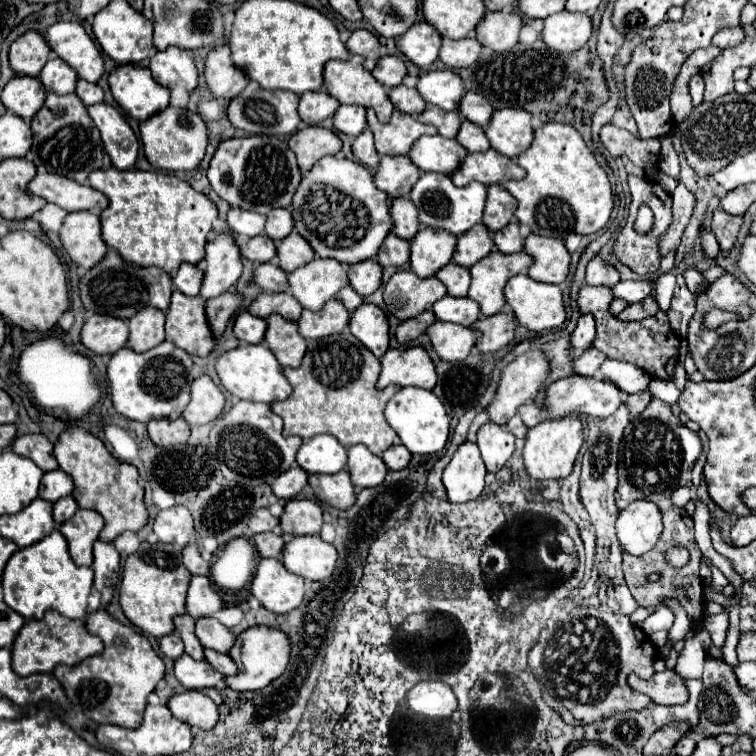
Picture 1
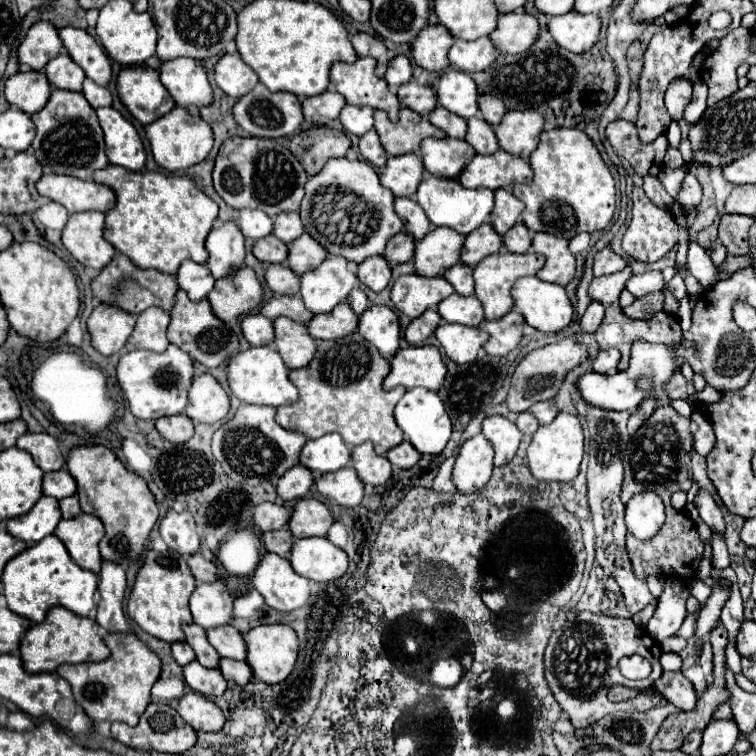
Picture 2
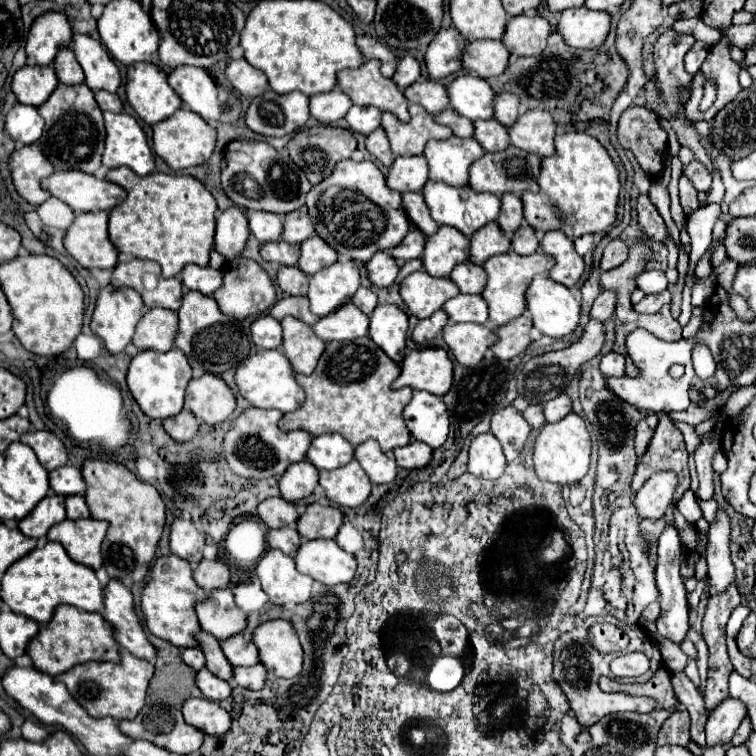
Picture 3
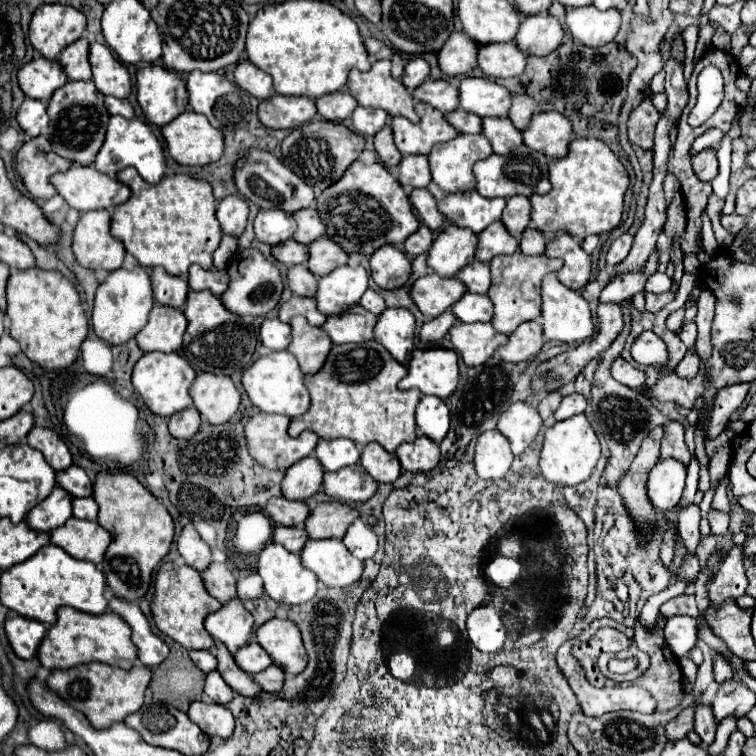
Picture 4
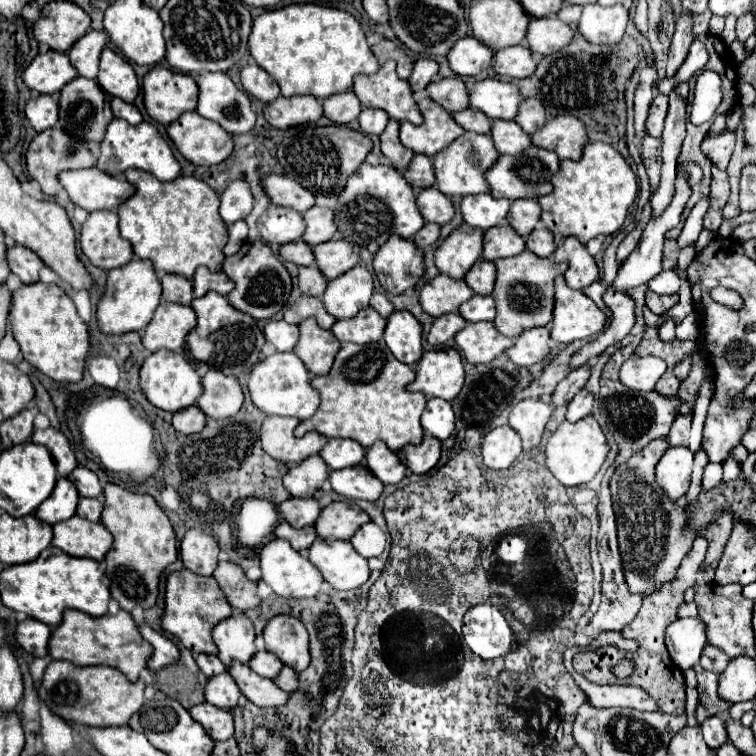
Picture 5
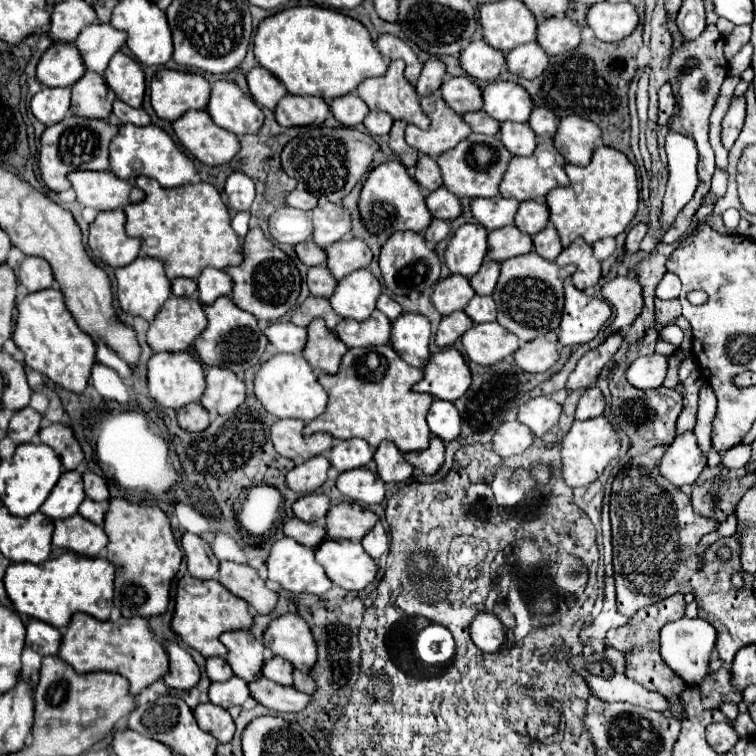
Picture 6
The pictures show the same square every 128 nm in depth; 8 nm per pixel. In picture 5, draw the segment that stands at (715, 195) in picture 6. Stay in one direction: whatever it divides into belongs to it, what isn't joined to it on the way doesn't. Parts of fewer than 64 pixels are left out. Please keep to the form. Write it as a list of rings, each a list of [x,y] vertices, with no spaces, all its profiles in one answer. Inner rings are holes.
[[[710,197],[701,199],[690,211],[684,224],[682,232],[677,239],[679,248],[682,249],[692,242],[695,242],[703,229],[703,219],[710,208]]]

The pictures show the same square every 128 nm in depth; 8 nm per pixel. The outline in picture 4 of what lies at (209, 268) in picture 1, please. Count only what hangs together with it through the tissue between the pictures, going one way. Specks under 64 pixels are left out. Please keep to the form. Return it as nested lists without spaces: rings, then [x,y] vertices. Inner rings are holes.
[[[230,194],[218,204],[216,218],[222,226],[222,232],[240,236],[246,228],[246,220],[248,220],[248,202],[244,202],[240,194]]]

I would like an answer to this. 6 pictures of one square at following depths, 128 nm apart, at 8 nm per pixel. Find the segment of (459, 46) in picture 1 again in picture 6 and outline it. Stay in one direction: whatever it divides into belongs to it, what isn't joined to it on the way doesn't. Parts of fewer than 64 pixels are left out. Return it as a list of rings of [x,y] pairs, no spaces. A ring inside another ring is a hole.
[[[536,42],[522,44],[506,54],[506,66],[512,74],[522,78],[536,78],[548,66],[548,54]]]

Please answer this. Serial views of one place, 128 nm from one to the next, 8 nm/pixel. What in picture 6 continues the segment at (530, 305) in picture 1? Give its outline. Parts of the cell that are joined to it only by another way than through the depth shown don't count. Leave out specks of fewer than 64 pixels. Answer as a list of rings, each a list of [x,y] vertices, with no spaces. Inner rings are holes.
[[[572,282],[564,284],[564,292],[566,304],[560,322],[560,344],[580,346],[594,340],[612,314],[608,302],[588,296],[586,292],[574,288]]]

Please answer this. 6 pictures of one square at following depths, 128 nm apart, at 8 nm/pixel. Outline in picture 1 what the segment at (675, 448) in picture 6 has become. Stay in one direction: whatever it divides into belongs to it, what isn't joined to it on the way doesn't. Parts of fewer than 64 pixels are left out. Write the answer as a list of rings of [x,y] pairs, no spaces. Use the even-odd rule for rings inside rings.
[[[634,500],[624,508],[616,520],[616,534],[622,550],[630,554],[644,554],[654,548],[662,532],[660,508],[650,500]]]

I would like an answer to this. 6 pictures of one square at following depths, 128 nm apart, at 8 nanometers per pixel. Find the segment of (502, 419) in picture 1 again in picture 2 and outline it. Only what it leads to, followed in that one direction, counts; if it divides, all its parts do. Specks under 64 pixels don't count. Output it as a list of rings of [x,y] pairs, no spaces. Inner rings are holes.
[[[568,336],[556,344],[550,344],[550,346],[544,346],[544,348],[538,348],[538,350],[532,350],[528,352],[522,362],[516,366],[514,370],[514,376],[512,376],[512,386],[510,386],[510,392],[508,392],[508,408],[510,412],[524,412],[524,410],[530,410],[532,404],[540,402],[540,400],[550,400],[558,394],[558,390],[562,388],[564,384],[564,376],[580,366],[584,360],[588,360],[588,350],[582,342],[578,342],[574,336]]]

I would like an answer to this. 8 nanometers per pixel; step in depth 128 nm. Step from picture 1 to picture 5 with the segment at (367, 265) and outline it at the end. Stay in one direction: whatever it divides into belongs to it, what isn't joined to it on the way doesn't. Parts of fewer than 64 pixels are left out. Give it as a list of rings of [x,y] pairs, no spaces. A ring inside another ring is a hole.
[[[390,236],[374,254],[374,270],[390,294],[404,294],[424,278],[426,264],[412,240]]]

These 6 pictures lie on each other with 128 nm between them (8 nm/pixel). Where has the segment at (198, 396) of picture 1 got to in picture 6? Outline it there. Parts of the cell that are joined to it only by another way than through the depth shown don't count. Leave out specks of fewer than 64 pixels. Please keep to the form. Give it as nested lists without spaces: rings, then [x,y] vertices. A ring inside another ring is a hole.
[[[212,366],[206,374],[206,392],[200,404],[218,414],[232,414],[246,398],[246,384],[228,368]]]

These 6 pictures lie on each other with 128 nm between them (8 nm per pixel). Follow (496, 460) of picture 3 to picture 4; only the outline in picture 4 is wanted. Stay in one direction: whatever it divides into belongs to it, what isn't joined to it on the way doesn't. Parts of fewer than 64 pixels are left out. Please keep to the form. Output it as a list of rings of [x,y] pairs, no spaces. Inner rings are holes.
[[[490,430],[478,436],[474,466],[480,478],[488,478],[488,480],[502,478],[510,470],[512,460],[514,460],[512,448],[508,440],[500,436],[500,432]]]

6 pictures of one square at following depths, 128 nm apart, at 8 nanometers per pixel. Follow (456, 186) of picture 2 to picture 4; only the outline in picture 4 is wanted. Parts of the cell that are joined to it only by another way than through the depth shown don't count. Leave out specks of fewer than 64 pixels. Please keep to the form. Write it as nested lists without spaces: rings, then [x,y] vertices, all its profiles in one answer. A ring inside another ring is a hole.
[[[476,190],[448,194],[438,202],[440,212],[450,218],[456,226],[470,228],[474,234],[488,228],[492,222],[500,220],[506,200],[484,198]]]

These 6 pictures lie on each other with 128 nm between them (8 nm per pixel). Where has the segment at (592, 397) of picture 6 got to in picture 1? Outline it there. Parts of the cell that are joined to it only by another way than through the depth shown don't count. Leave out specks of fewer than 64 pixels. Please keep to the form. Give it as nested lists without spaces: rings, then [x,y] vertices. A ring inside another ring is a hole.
[[[534,402],[524,404],[524,406],[518,410],[518,414],[522,416],[522,420],[524,420],[524,424],[526,424],[528,428],[532,428],[532,426],[536,426],[536,424],[540,424],[542,420],[548,418],[546,412],[544,412],[544,408],[540,408],[540,406],[534,404]]]

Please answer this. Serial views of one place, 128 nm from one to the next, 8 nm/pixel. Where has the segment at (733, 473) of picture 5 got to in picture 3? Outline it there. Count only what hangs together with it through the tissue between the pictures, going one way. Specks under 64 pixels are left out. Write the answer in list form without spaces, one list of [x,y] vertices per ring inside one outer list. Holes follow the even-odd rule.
[[[718,508],[714,522],[710,522],[708,530],[708,576],[710,576],[710,594],[722,592],[728,584],[734,582],[734,564],[730,560],[730,518]]]

